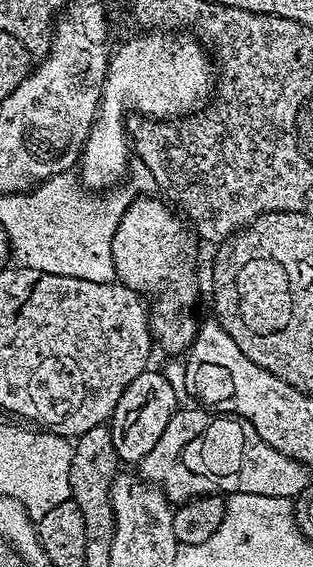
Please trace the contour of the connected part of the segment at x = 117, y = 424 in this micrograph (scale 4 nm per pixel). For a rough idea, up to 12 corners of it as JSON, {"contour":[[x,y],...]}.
{"contour":[[145,369],[107,425],[122,463],[140,463],[179,409],[164,375]]}

